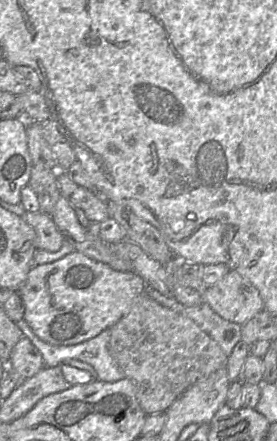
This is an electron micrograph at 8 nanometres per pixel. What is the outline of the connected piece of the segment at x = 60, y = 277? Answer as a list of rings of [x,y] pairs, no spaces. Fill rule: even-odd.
[[[74,251],[55,262],[33,266],[18,292],[24,304],[23,320],[33,333],[50,345],[65,346],[82,343],[111,328],[128,314],[135,298],[146,289],[146,282],[135,272],[114,270],[104,263]]]

